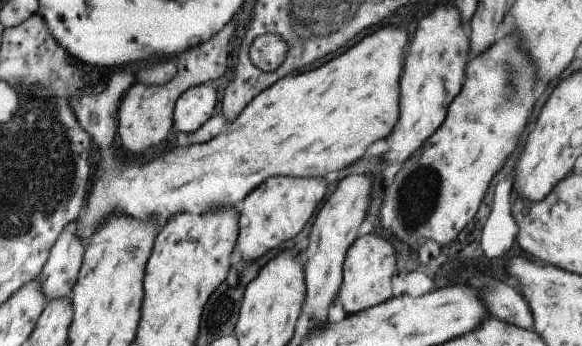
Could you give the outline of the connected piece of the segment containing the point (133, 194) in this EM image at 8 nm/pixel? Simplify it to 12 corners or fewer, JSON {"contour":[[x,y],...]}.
{"contour":[[380,27],[146,165],[102,147],[75,234],[114,209],[234,207],[324,177],[398,119],[404,27]]}

